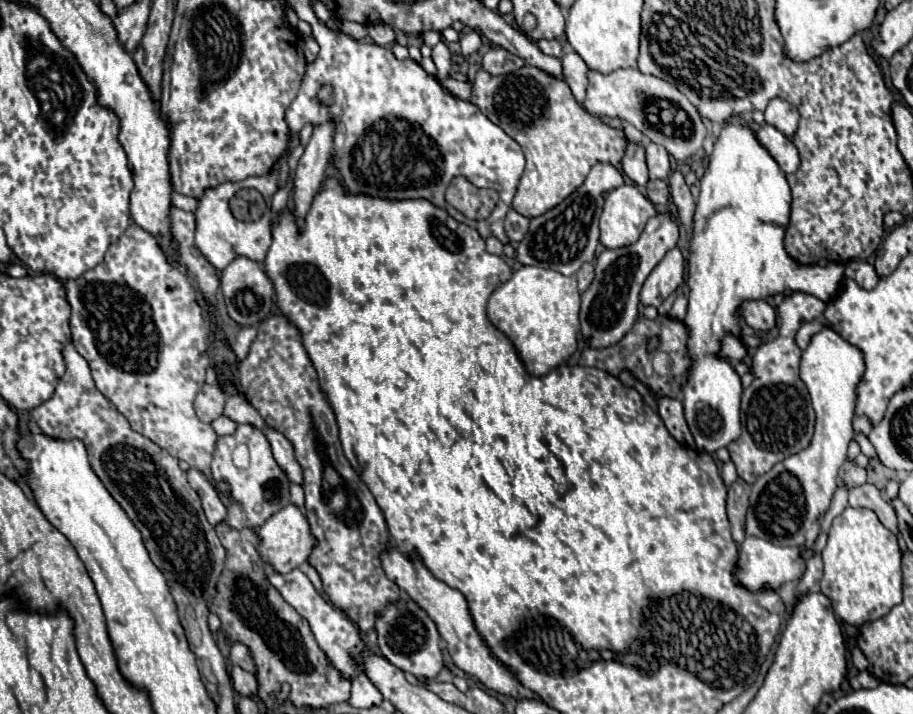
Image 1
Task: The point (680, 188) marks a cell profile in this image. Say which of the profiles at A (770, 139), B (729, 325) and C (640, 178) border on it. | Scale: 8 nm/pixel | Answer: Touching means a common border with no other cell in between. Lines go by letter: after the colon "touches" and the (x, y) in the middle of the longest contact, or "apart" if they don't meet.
A: apart
B: touches (693, 217)
C: apart

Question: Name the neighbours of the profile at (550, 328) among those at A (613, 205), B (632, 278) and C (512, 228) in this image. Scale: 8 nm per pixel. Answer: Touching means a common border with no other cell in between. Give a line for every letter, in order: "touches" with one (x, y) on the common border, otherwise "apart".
A: apart
B: touches (579, 313)
C: apart

